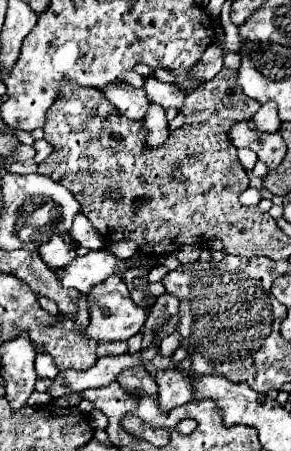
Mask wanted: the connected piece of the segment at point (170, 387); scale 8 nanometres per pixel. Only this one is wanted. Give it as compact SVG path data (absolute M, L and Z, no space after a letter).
M150 347L143 351L143 362L147 372L154 377L157 385L159 385L159 409L163 413L169 413L173 407L179 407L187 401L195 399L191 381L185 373L181 371L161 371L149 367L149 359L152 359L158 352L160 347Z

